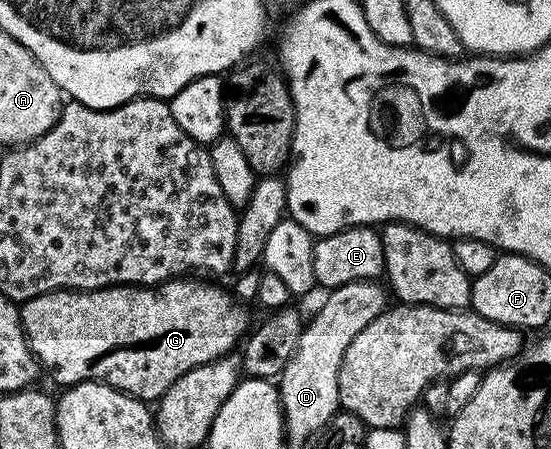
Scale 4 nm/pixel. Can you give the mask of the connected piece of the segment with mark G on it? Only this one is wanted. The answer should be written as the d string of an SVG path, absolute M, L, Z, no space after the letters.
M197 277L171 278L170 281L161 282L158 286L109 286L103 290L53 290L21 303L22 328L32 352L38 357L39 367L45 373L47 370L59 382L59 387L69 388L78 382L103 382L106 386L131 394L133 398L141 398L147 404L154 404L164 392L168 392L168 388L172 388L172 384L176 384L176 380L180 380L180 376L184 376L184 372L215 362L218 358L225 358L235 349L234 345L238 341L239 345L247 337L252 326L252 321L250 322L249 316L246 315L247 307L229 289L226 291L224 287L213 286L210 282L197 282L194 278Z

